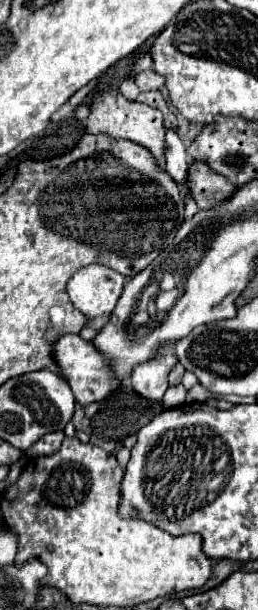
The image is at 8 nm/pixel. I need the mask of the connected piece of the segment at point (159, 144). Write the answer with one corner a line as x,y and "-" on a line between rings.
110,88
106,92
100,92
94,98
94,106
90,112
90,118
86,122
86,130
90,134
106,134
112,138
124,138
130,142
136,142
144,148
148,148
156,160
158,168
164,168
164,144
166,144
166,126
164,126
164,114
152,106
130,102
126,100
118,90

